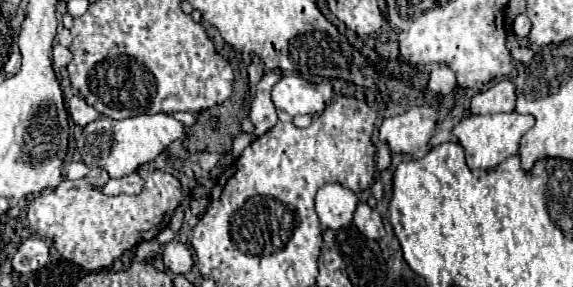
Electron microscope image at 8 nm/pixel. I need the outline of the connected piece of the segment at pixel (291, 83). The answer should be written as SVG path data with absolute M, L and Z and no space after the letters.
M284 76L272 88L272 102L276 108L288 112L290 116L308 114L318 116L326 104L332 100L334 88L330 84L314 84L302 76Z

